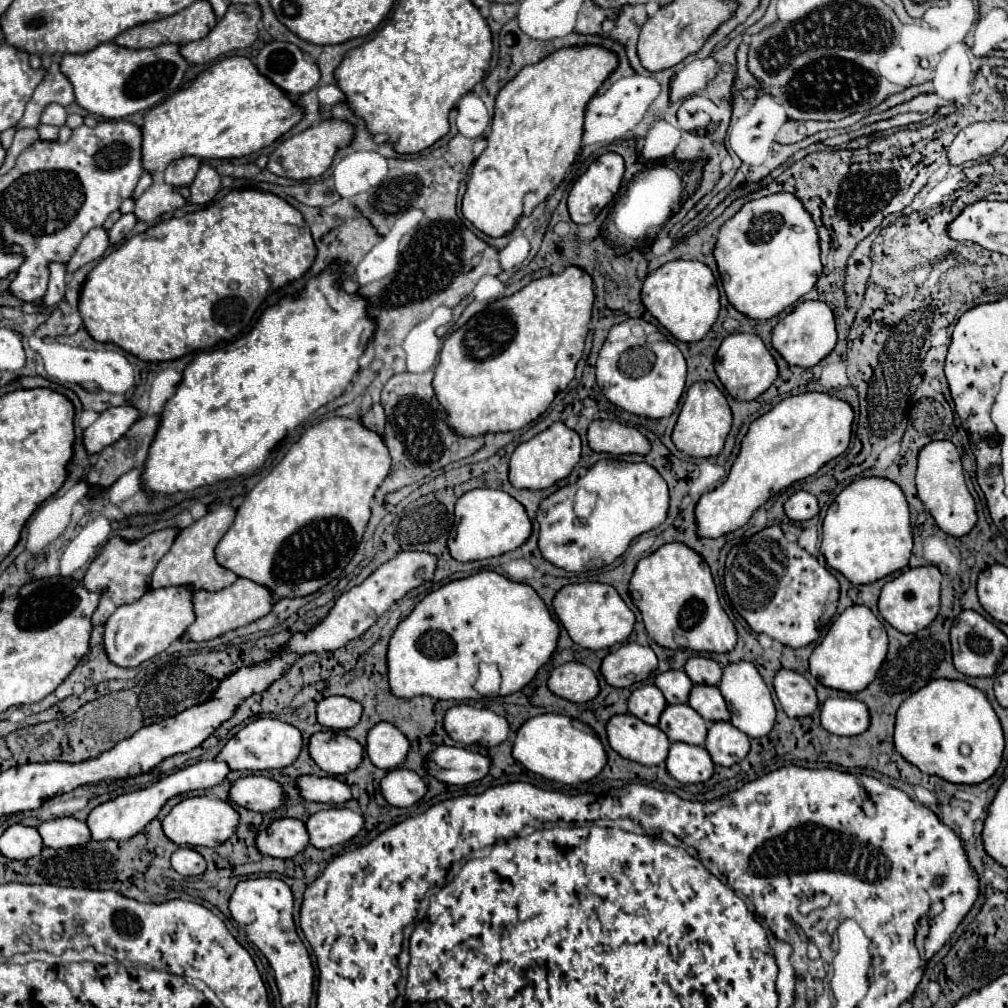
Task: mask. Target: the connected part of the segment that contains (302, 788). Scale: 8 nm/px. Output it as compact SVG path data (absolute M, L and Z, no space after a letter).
M305 774L297 778L297 790L303 800L323 804L343 804L351 798L351 788L333 776Z

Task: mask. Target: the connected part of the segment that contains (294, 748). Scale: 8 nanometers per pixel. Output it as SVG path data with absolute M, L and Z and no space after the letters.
M257 718L245 728L241 728L229 742L223 746L223 750L217 754L215 760L227 762L231 770L271 770L271 768L285 768L289 766L301 752L301 732L281 720L275 718Z

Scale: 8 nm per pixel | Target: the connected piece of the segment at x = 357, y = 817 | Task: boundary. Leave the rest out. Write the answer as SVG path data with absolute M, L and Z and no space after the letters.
M329 808L309 816L305 826L311 846L331 848L351 840L363 828L363 816L349 808Z

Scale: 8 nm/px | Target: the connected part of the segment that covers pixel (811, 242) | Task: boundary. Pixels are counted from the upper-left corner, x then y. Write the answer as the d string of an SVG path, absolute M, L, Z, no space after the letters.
M787 192L747 202L721 226L713 254L729 302L755 320L775 318L795 304L815 286L823 272L815 222L799 198Z

